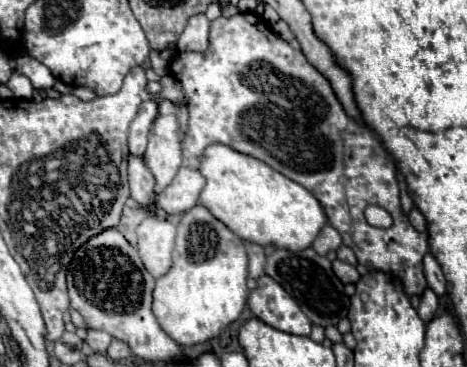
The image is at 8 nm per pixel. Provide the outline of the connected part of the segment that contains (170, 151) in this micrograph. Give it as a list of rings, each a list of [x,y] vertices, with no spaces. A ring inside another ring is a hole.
[[[161,101],[161,115],[157,117],[145,149],[145,165],[155,177],[153,201],[157,201],[159,193],[173,181],[173,175],[181,167],[181,139],[175,105],[171,101]]]

